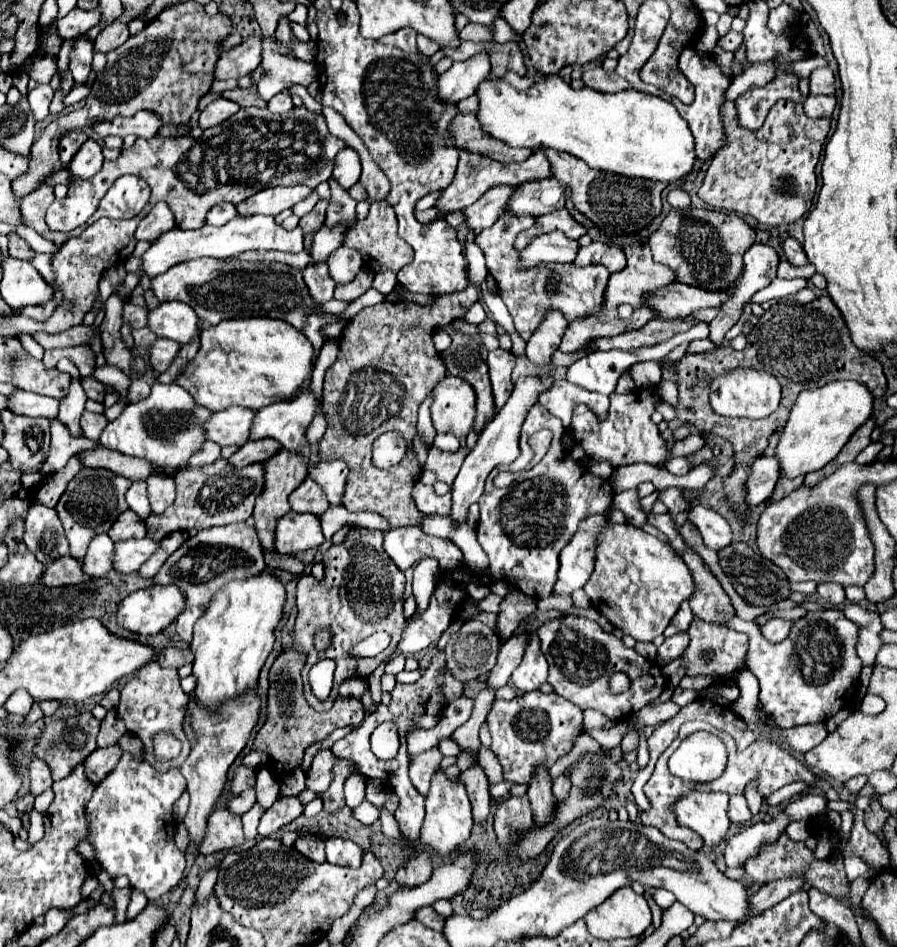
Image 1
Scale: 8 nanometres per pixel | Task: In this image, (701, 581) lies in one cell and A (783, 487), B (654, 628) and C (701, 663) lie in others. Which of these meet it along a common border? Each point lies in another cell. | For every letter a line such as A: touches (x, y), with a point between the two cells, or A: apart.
A: apart
B: touches (691, 575)
C: touches (709, 622)

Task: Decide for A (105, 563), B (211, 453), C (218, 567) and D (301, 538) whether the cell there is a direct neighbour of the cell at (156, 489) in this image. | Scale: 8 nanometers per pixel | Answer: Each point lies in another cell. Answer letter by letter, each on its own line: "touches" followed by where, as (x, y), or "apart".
A: apart
B: apart
C: apart
D: apart

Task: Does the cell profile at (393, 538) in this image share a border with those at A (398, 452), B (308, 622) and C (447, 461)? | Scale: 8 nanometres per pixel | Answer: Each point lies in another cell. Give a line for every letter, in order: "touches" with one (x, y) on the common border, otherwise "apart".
A: apart
B: touches (389, 556)
C: apart

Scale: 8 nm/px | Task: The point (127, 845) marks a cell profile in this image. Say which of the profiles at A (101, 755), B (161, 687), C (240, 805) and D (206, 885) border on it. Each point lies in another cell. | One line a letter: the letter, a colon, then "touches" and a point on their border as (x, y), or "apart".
A: touches (112, 769)
B: touches (158, 769)
C: apart
D: apart

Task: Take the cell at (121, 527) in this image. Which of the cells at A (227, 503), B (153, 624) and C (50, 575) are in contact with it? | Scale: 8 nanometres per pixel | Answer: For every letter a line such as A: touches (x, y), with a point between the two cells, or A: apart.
A: touches (146, 528)
B: apart
C: apart

